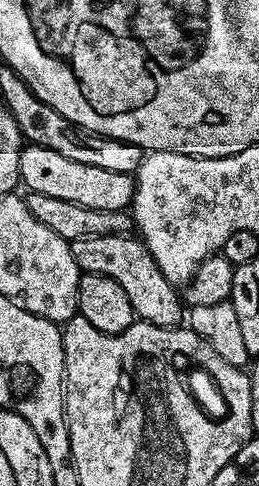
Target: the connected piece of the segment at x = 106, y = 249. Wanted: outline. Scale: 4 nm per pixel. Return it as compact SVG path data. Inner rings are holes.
M112 233L95 239L79 239L72 242L72 246L75 263L81 268L81 272L98 273L115 279L115 283L123 287L127 299L131 299L131 307L140 320L151 323L155 327L167 327L168 329L182 324L182 298L175 286L163 275L163 271L159 271L144 241L133 235Z

